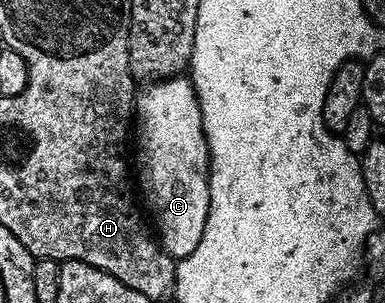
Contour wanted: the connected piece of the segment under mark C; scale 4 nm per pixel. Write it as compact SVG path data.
M188 77L150 81L144 88L135 98L139 122L141 118L141 127L135 130L135 182L140 197L143 202L145 197L153 213L152 225L161 246L173 259L180 260L195 252L207 224L209 145L203 132L197 93Z

